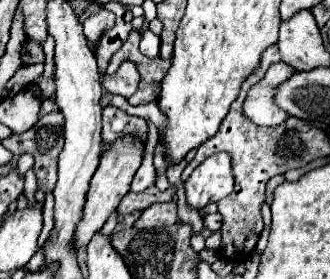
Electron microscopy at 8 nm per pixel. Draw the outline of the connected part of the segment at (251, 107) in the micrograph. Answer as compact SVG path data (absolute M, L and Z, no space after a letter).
M284 62L272 64L266 76L248 90L244 100L244 116L258 126L278 126L288 120L288 112L284 112L274 102L274 88L284 82L284 78L292 76L292 68Z

